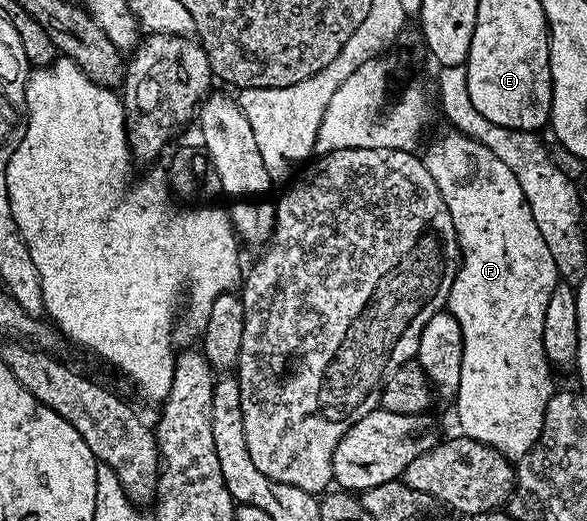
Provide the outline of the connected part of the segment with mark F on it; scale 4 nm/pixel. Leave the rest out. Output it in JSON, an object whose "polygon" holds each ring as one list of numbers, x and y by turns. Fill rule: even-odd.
{"polygon":[[450,131,447,137,438,137,424,152,424,160,428,167,428,175,436,179,436,187,440,187,440,195,444,195,444,203,448,203,448,211,452,215,452,223,456,227,458,236,458,248,460,250,460,264,454,274,454,282,450,288,450,300,448,311,460,323,462,338,464,339,464,359,460,363,460,387,456,404,458,404,458,425,465,436,476,439,488,447,492,447,498,453,508,458,517,459,524,456,530,448,540,439,544,427,544,415,551,399,554,398,556,386,552,366,544,351,544,315,548,308,548,299,552,296,553,287,560,280,557,267,554,266,552,254,548,246,541,238,540,230,532,219,532,213,528,207,528,201,524,192,520,189,512,170,492,153,488,147,481,145,478,141,467,137,462,132]]}

